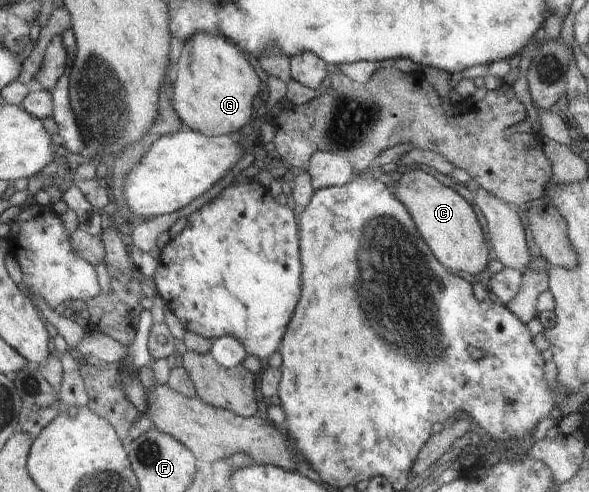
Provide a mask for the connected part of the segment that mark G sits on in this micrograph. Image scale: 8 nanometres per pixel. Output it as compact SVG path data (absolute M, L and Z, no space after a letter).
M196 32L179 44L176 58L174 108L186 127L206 136L220 136L234 134L250 122L252 100L260 90L260 80L236 44L222 36Z

